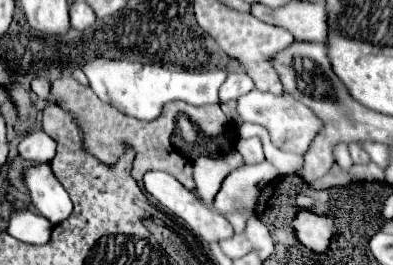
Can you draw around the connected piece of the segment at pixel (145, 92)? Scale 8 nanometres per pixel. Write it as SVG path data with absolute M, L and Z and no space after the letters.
M105 57L91 59L81 69L87 75L91 89L97 93L97 97L103 103L109 103L117 107L121 113L127 113L143 121L153 121L155 117L159 117L165 103L177 101L177 99L187 103L219 103L219 87L227 75L223 69L169 71L157 63L145 65L145 63L115 61Z

